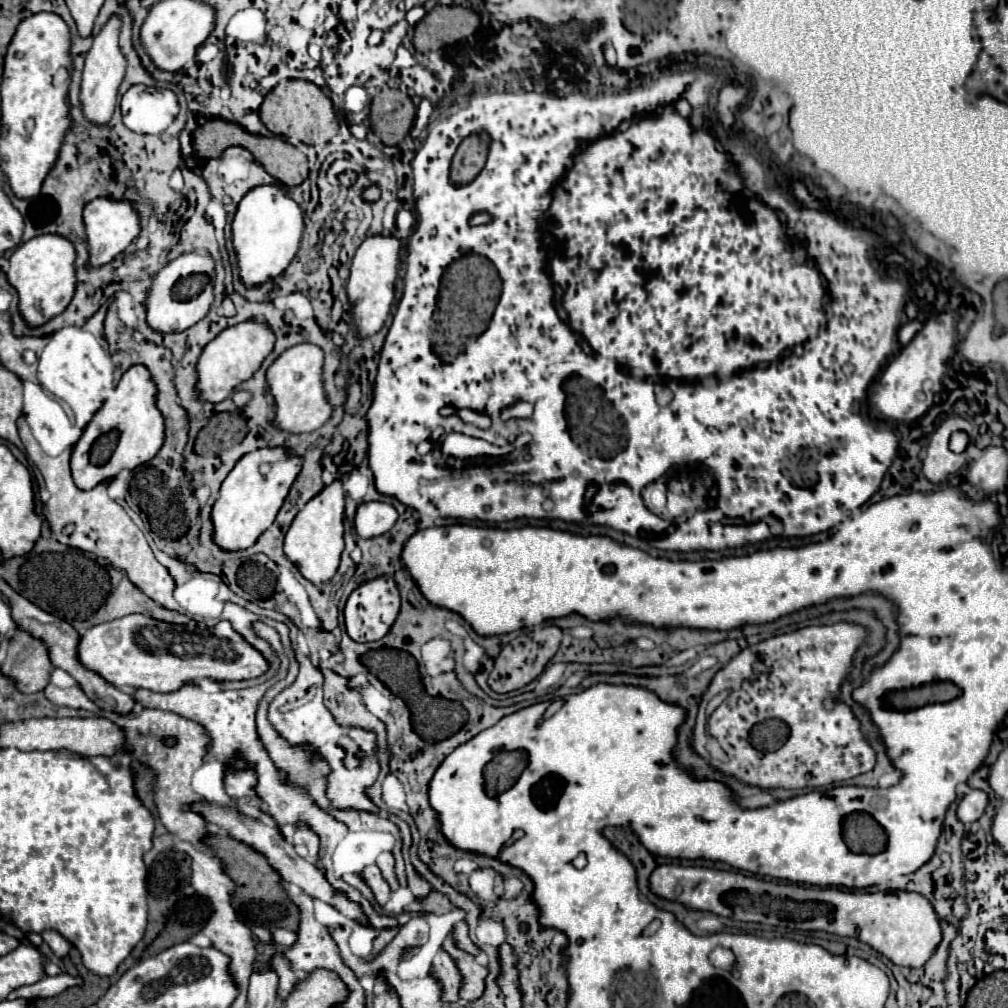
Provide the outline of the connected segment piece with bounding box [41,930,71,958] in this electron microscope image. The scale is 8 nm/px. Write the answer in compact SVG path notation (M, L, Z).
M45 930L43 934L43 940L51 946L51 950L59 956L59 958L63 958L63 956L67 956L67 952L69 952L69 948L71 948L71 944L59 934L59 932L55 932L55 930Z

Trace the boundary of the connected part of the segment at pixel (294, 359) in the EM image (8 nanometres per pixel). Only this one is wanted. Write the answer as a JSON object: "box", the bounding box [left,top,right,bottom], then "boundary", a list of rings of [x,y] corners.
{"box":[267,344,333,432],"boundary":[[[297,344],[285,350],[267,370],[269,390],[277,402],[275,424],[287,432],[313,432],[331,420],[333,406],[323,386],[323,350],[317,344]]]}

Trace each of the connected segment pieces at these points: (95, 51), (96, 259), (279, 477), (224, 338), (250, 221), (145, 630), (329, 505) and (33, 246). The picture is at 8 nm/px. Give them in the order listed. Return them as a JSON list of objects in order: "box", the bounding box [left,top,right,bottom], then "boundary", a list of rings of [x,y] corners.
[{"box":[81,14,127,124],"boundary":[[[113,14],[107,24],[101,28],[101,32],[95,36],[93,46],[85,58],[85,68],[83,68],[83,82],[81,82],[81,102],[83,102],[83,110],[85,116],[91,122],[97,124],[107,124],[115,106],[117,106],[117,92],[119,86],[125,78],[125,70],[127,70],[127,58],[121,52],[119,46],[119,32],[121,32],[121,16]]]},{"box":[83,196,141,266],"boundary":[[[109,196],[95,198],[85,204],[83,210],[85,228],[87,228],[87,242],[91,250],[89,264],[91,266],[103,266],[111,262],[117,254],[121,254],[141,232],[141,214],[129,200],[115,200]]]},{"box":[213,446,303,550],"boundary":[[[283,446],[259,448],[245,454],[225,478],[219,498],[213,506],[215,542],[223,550],[245,550],[273,524],[293,482],[303,466],[301,456],[289,456]]]},{"box":[197,318,275,402],"boundary":[[[249,318],[245,322],[239,322],[235,326],[225,328],[209,346],[205,346],[199,362],[197,362],[197,372],[199,372],[199,384],[201,386],[201,398],[207,402],[221,402],[227,396],[231,396],[233,388],[245,380],[249,380],[263,360],[271,354],[275,346],[275,332],[263,318]]]},{"box":[233,184,305,286],"boundary":[[[259,184],[251,188],[237,206],[233,218],[233,246],[239,262],[241,280],[249,286],[279,276],[301,246],[305,216],[303,208],[291,198],[283,184]]]},{"box":[79,614,269,692],"boundary":[[[129,614],[89,628],[81,636],[79,658],[117,688],[131,686],[157,692],[177,692],[201,678],[217,682],[249,680],[269,670],[263,654],[233,630],[229,620],[221,620],[207,632],[189,632],[181,624],[161,622],[145,614]]]},{"box":[285,480,345,586],"boundary":[[[333,480],[297,512],[285,536],[285,554],[299,568],[299,572],[317,586],[321,582],[329,582],[329,578],[333,578],[333,574],[337,572],[339,558],[345,548],[343,512],[345,512],[345,494],[341,488],[341,480]]]},{"box":[7,234,77,326],"boundary":[[[41,234],[15,248],[13,256],[9,258],[11,268],[7,278],[11,286],[17,288],[19,310],[29,326],[41,326],[53,318],[53,314],[61,314],[61,310],[69,306],[77,288],[75,258],[75,246],[59,234]]]}]

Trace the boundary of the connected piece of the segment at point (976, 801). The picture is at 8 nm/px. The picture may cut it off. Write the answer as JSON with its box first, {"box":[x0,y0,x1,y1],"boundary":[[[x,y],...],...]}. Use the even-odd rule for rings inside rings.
{"box":[957,790,989,824],"boundary":[[[971,790],[957,806],[957,816],[965,824],[977,822],[989,804],[989,796],[983,790]]]}

